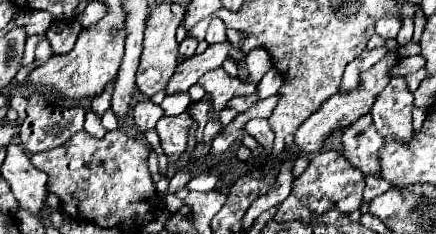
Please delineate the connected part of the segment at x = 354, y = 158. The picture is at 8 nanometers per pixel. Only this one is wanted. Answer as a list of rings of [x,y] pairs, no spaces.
[[[365,114],[351,126],[351,130],[343,132],[343,156],[363,174],[381,176],[381,158],[379,150],[383,148],[383,136],[375,130],[371,122],[371,114]]]

